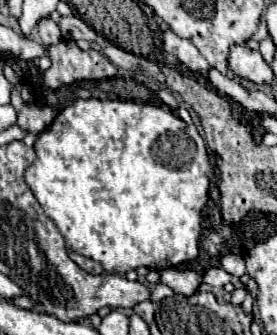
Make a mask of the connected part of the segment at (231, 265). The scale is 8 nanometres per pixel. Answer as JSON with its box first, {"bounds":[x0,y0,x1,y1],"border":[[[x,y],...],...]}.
{"bounds":[220,254,246,278],"border":[[[228,254],[228,256],[224,256],[220,262],[222,262],[222,268],[224,268],[228,274],[232,274],[232,276],[238,276],[238,278],[240,278],[240,276],[246,272],[242,256]]]}

